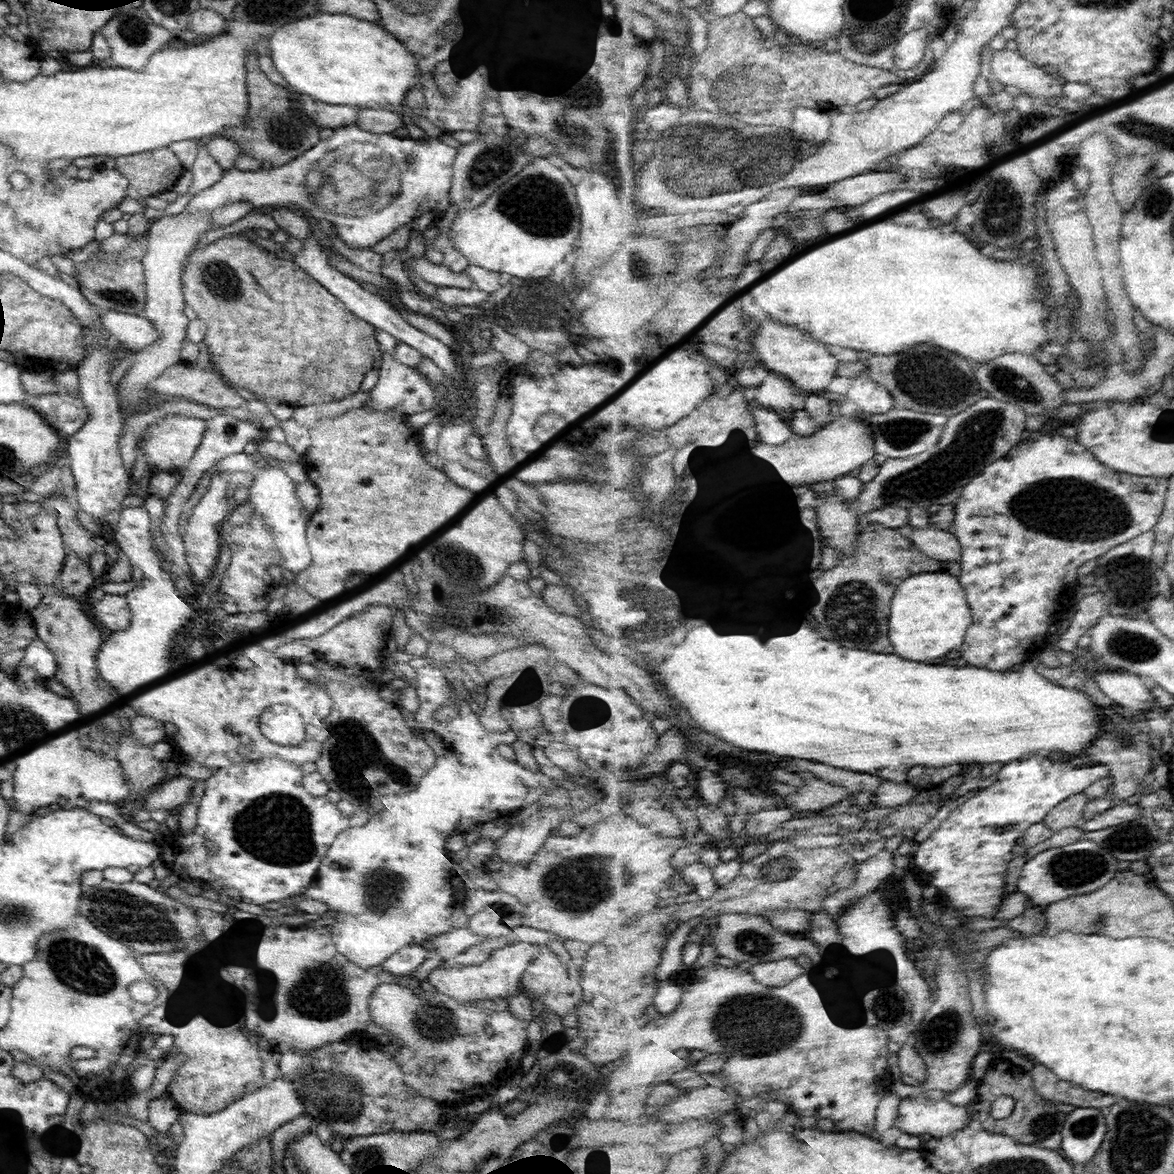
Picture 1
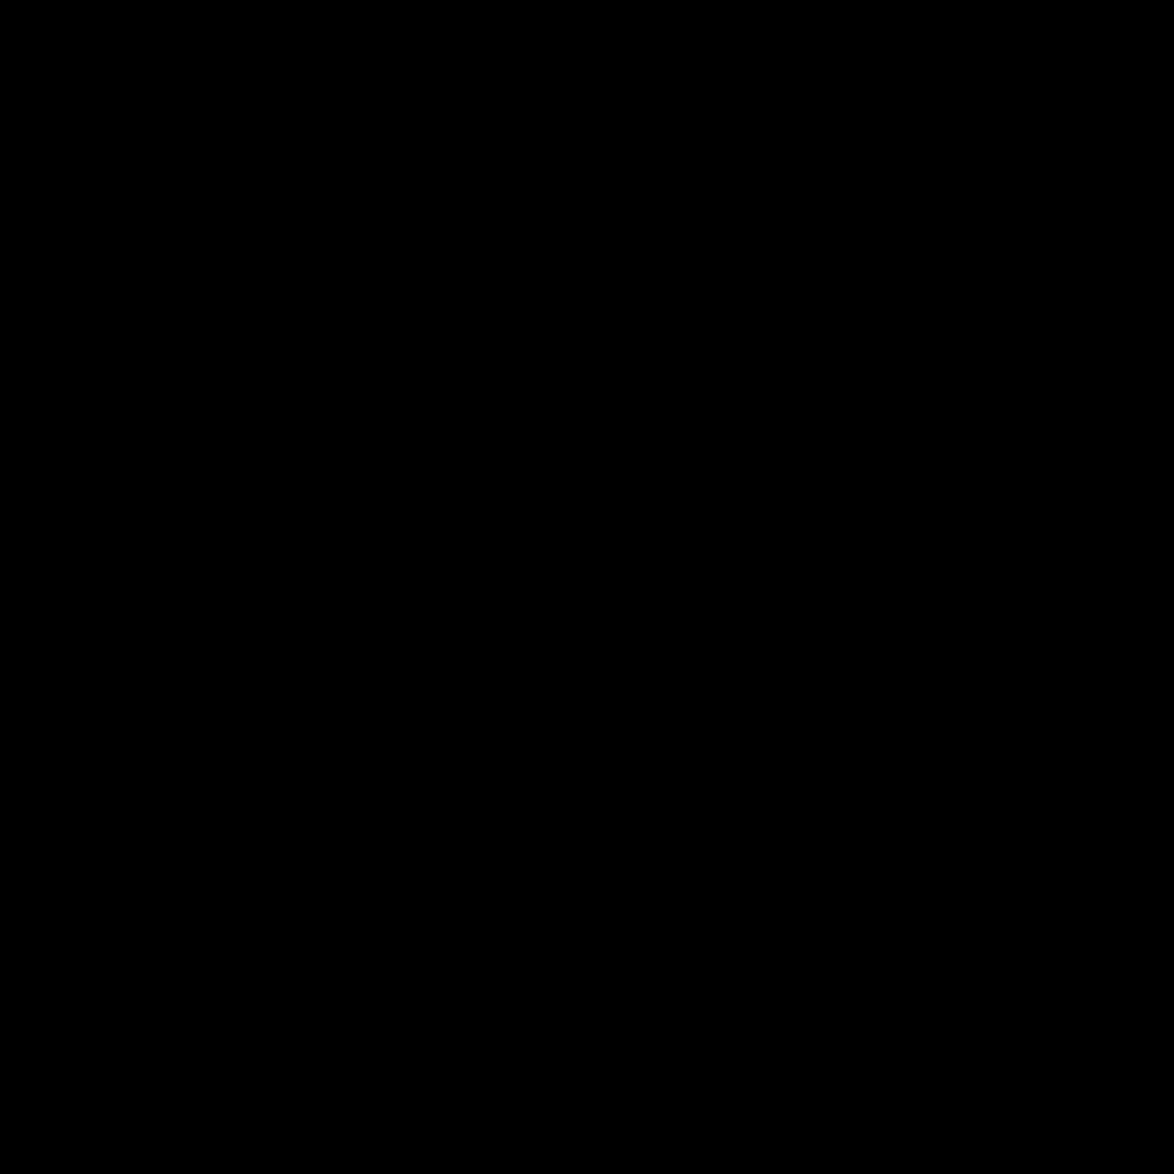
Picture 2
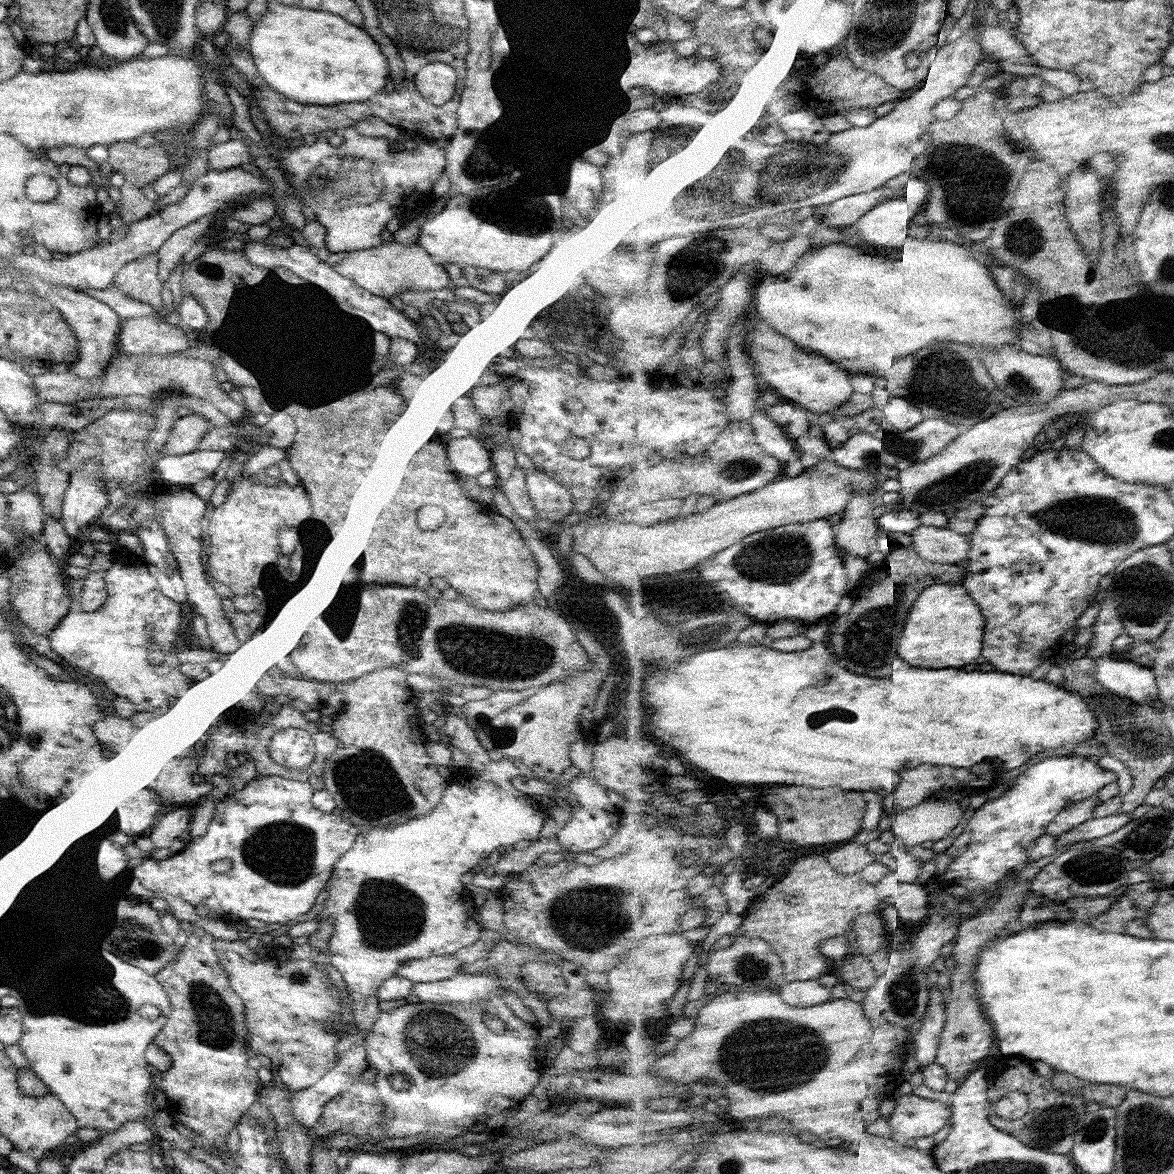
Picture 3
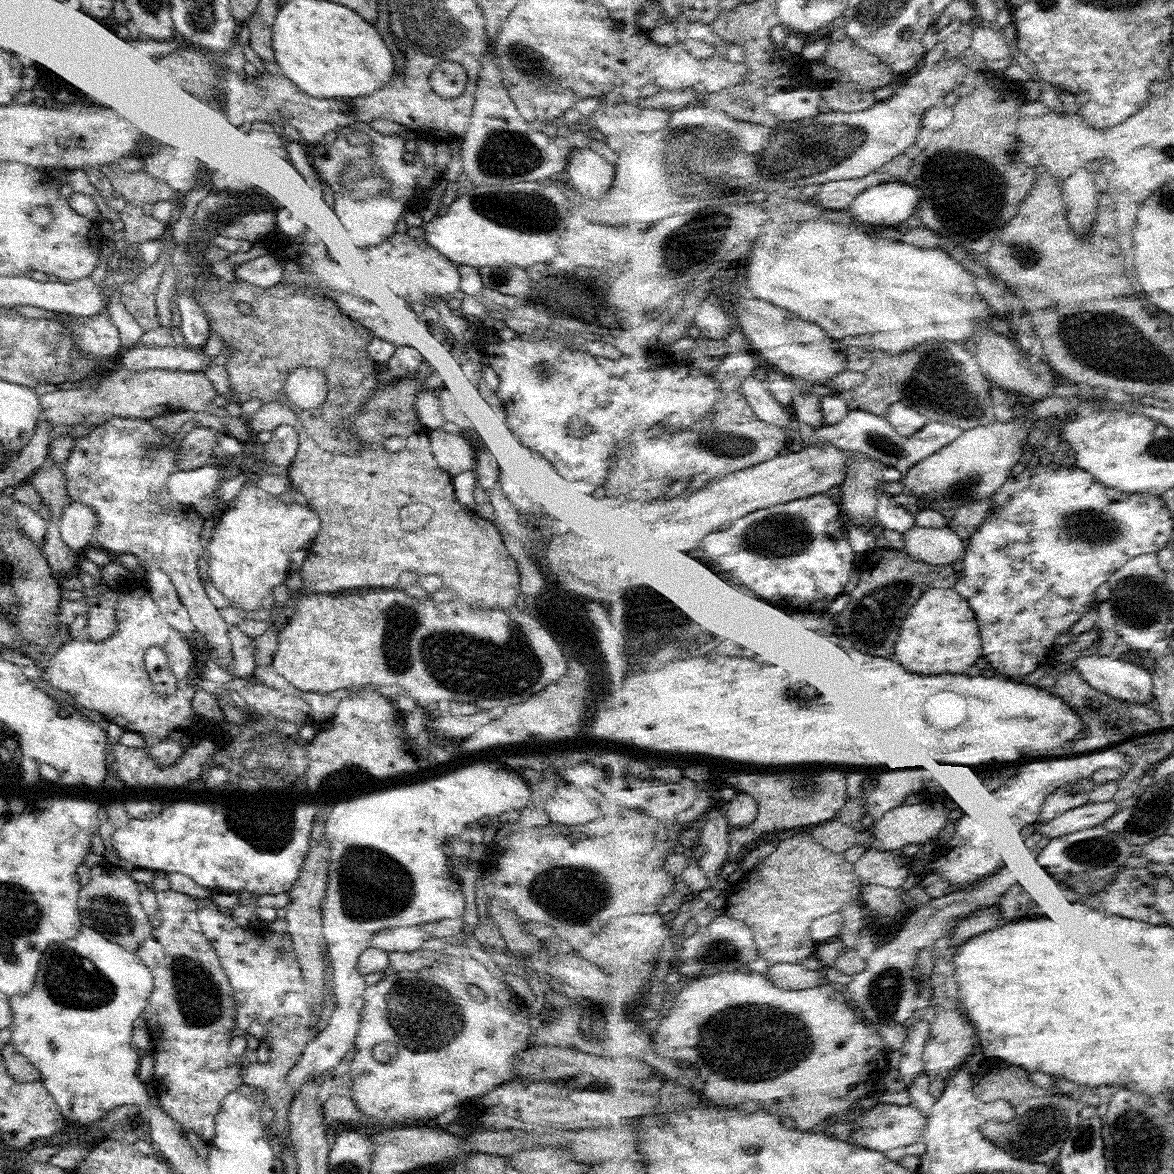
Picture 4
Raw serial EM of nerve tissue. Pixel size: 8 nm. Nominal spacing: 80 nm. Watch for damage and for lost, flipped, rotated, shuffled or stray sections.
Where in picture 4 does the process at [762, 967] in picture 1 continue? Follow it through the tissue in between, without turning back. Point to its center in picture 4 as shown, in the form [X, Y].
[795, 977]

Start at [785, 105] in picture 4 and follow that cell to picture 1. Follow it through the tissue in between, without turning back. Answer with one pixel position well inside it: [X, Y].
[813, 124]

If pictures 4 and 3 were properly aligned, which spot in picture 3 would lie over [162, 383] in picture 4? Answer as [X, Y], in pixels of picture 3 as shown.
[163, 364]

